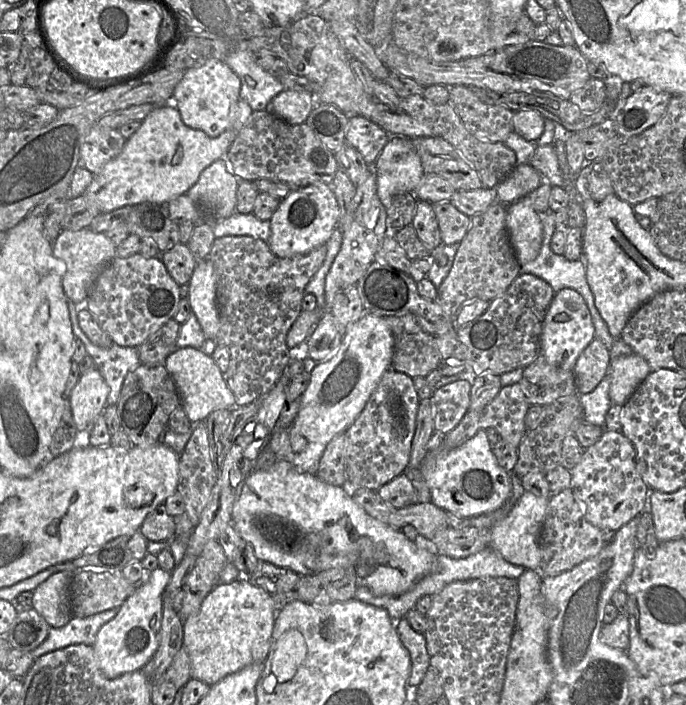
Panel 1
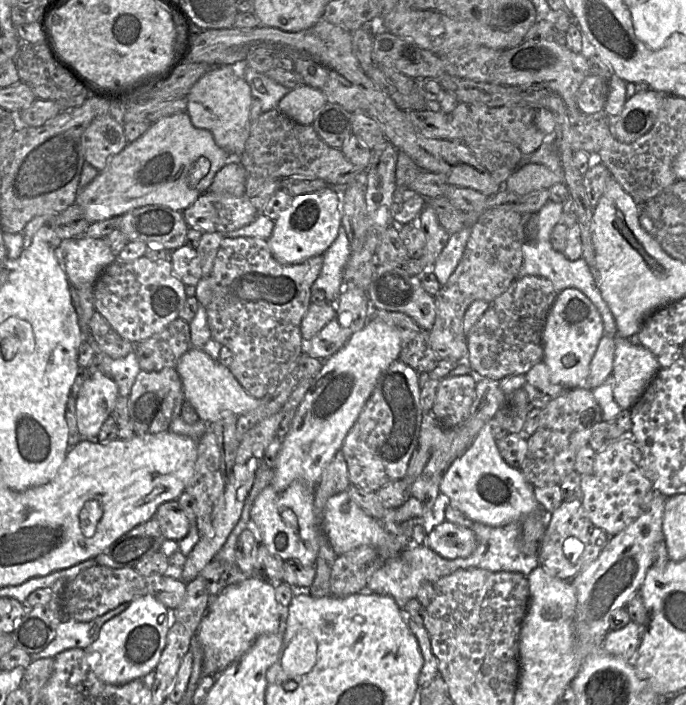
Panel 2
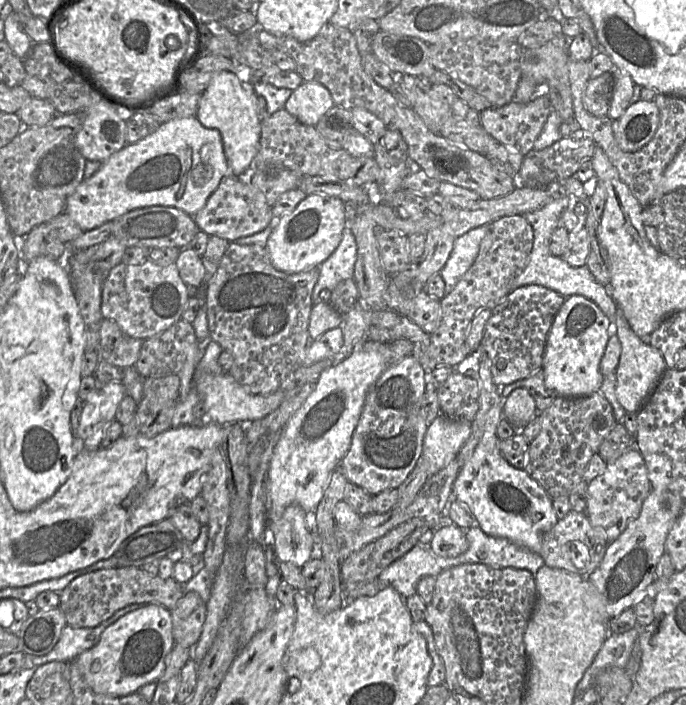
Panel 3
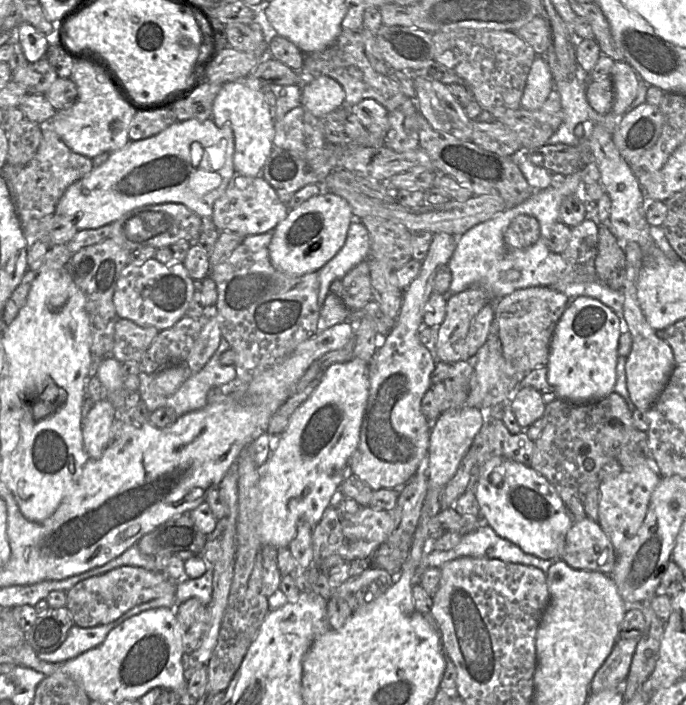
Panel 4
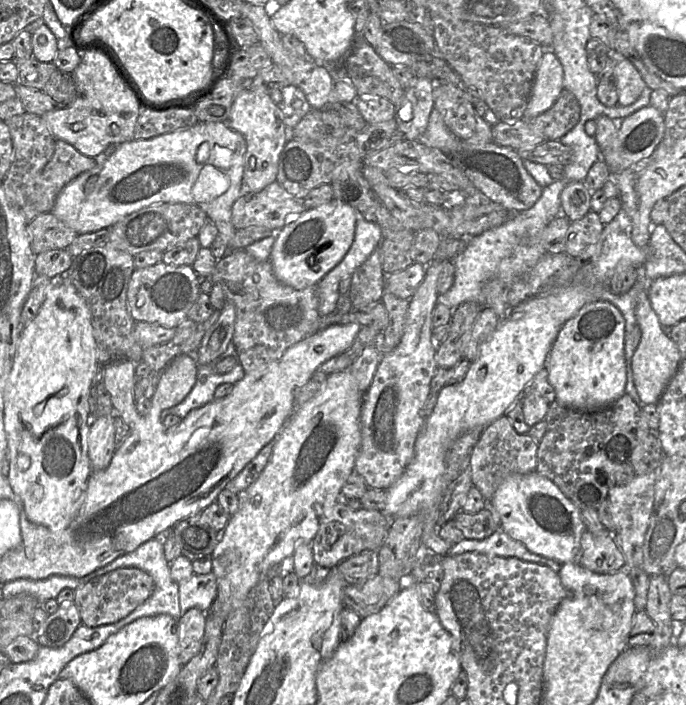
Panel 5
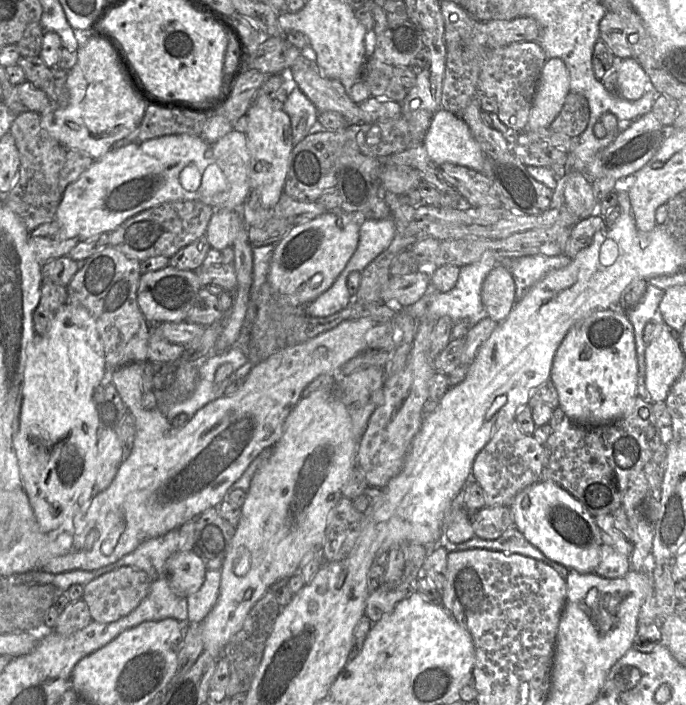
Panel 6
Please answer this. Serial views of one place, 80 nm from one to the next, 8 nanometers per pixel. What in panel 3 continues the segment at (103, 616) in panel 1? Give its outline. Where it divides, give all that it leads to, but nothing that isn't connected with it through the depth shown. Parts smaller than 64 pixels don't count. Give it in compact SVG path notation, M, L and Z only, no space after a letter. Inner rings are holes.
M145 604L128 605L94 627L75 627L67 624L62 630L59 641L49 653L41 656L27 656L27 663L40 666L52 661L70 662L75 660L84 651L98 644L107 627L123 615L140 608L142 605Z

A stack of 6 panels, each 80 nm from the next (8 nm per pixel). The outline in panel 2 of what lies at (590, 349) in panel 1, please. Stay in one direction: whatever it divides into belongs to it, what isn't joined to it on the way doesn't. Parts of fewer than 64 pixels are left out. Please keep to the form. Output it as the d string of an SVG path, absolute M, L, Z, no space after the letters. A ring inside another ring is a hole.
M604 335L591 360L589 375L584 382L584 389L593 390L611 376L615 353L615 337Z

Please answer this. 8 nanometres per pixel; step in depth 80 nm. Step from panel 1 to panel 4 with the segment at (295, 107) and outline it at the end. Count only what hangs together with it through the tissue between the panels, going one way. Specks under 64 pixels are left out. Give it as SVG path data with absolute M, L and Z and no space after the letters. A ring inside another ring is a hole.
M320 76L301 86L301 105L314 116L323 118L326 114L345 105L345 91L342 85L329 77Z

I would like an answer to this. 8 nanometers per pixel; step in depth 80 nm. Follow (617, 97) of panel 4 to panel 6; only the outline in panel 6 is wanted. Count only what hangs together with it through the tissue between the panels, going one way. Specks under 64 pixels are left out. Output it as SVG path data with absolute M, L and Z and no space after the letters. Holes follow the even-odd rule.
M621 59L618 69L618 93L628 100L640 99L645 91L650 88L649 77L644 69L633 59Z

